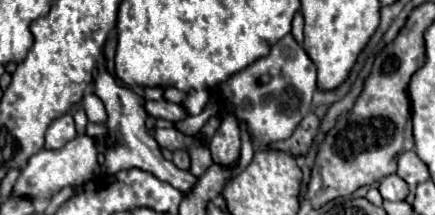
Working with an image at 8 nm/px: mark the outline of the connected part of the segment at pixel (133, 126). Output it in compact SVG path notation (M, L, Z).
M104 65L98 67L98 75L96 75L96 95L102 99L102 103L106 105L108 111L108 121L106 121L106 163L102 167L102 173L116 173L120 169L130 169L130 167L138 167L144 171L150 171L152 175L156 175L158 179L170 183L172 187L176 187L182 195L192 193L194 185L196 185L196 177L190 171L182 171L178 169L172 161L166 161L158 149L158 143L154 141L154 137L148 133L146 129L146 111L142 107L144 99L138 97L134 91L118 85L114 81L112 75L108 75L108 71L104 69Z

